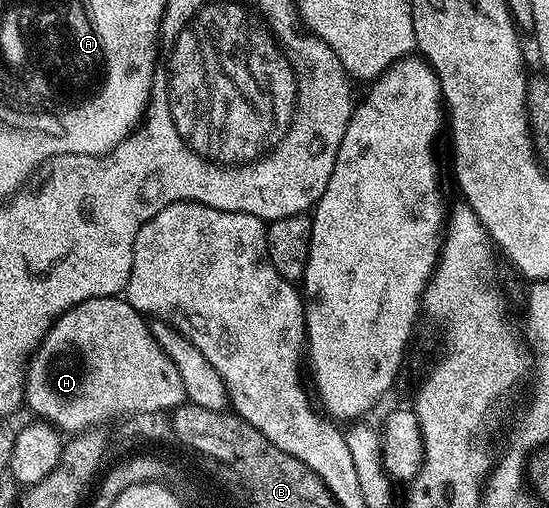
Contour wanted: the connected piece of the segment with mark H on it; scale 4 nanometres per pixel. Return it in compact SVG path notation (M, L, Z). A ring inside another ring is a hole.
M98 297L90 301L82 301L77 307L70 308L61 318L53 322L52 327L46 333L46 337L41 341L39 347L32 352L32 357L28 361L26 374L24 376L24 403L33 411L37 420L51 423L57 431L61 433L85 433L93 429L100 429L103 423L108 423L111 419L120 419L123 415L132 415L128 417L139 417L146 413L155 411L171 412L173 409L181 406L185 402L184 390L182 389L182 377L178 377L178 369L174 369L174 361L162 353L158 341L154 341L152 328L149 320L135 311L129 305L128 300L123 297Z

